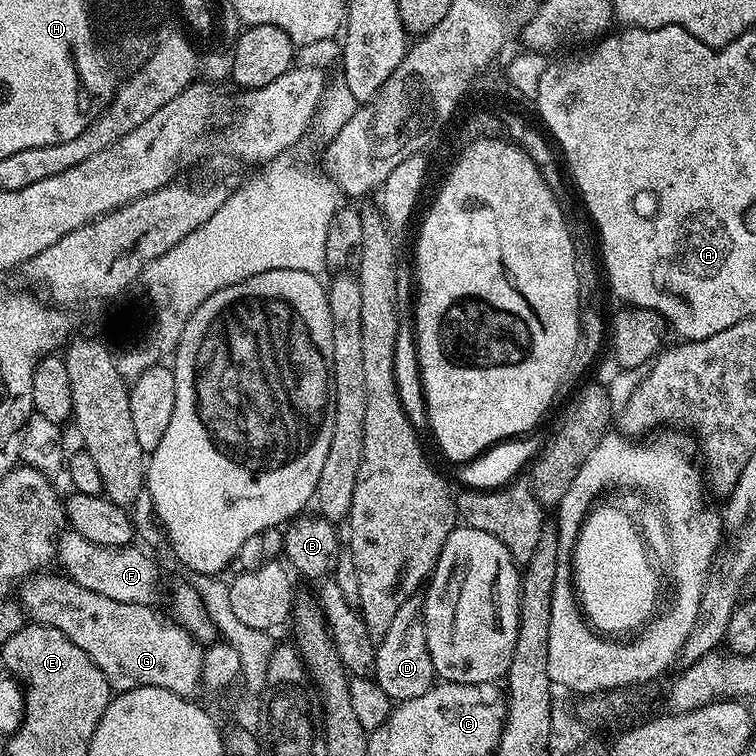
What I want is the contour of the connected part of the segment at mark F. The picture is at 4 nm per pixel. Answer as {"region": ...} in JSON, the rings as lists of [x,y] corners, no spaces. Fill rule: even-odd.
{"region":[[[64,530],[56,542],[56,555],[59,563],[64,563],[63,571],[68,579],[78,586],[86,586],[86,590],[94,590],[94,594],[102,594],[118,602],[152,604],[156,587],[160,584],[160,568],[150,553],[143,552],[148,550],[136,547],[107,548],[98,542],[90,542],[90,538],[82,538],[82,534]]]}

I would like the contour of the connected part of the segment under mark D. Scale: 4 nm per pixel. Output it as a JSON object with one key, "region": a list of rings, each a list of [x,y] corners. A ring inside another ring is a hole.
{"region":[[[419,599],[408,600],[402,610],[398,610],[394,622],[390,622],[390,630],[379,637],[374,679],[378,687],[386,690],[393,702],[418,698],[432,688],[437,674],[432,665],[430,650],[426,646],[424,617]]]}

